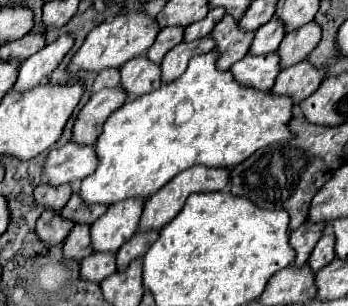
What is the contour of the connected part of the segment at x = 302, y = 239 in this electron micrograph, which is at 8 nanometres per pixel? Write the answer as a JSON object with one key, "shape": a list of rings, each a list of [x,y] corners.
{"shape":[[[303,223],[299,229],[295,229],[289,237],[289,245],[293,247],[295,251],[295,263],[293,267],[301,267],[303,263],[307,263],[315,243],[319,241],[321,237],[321,231],[323,231],[325,225],[313,225],[313,223]]]}

